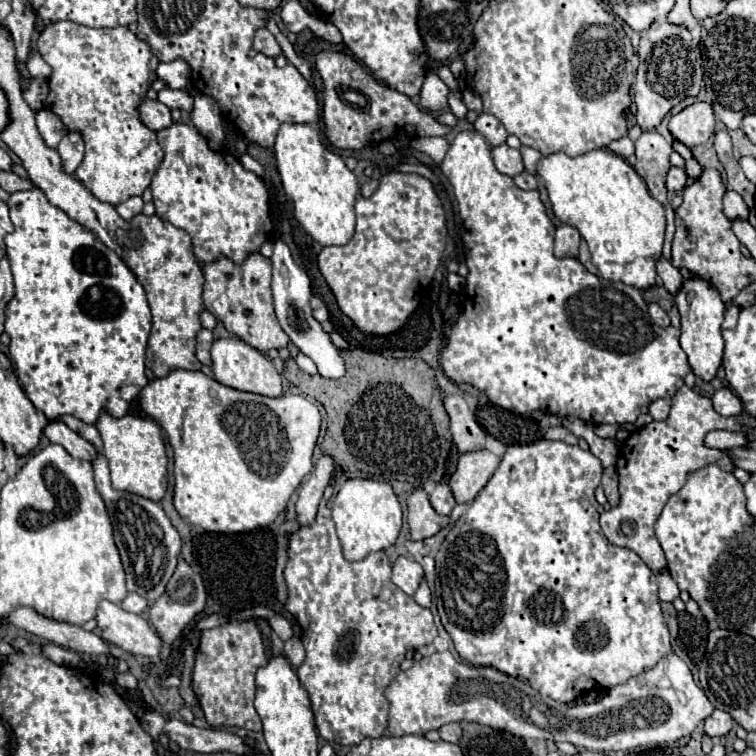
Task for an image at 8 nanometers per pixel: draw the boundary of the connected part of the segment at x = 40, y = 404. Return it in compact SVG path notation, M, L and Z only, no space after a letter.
M34 188L34 190L24 190L24 192L10 194L8 208L10 208L10 218L12 218L12 224L14 224L14 232L6 236L6 256L8 256L10 266L12 266L16 296L6 306L6 334L10 336L10 358L12 358L12 364L16 368L16 376L20 380L24 392L28 394L30 402L40 412L44 412L44 416L48 420L56 420L60 416L70 414L70 416L76 416L76 418L80 418L80 420L84 420L88 424L94 424L98 420L98 414L104 408L116 418L124 416L128 412L130 402L148 384L148 378L144 374L144 360L146 360L144 352L146 352L146 342L148 342L150 328L152 328L152 318L150 318L150 308L148 308L146 292L144 292L142 284L138 282L134 272L124 264L124 260L116 252L108 250L104 246L104 242L94 232L84 230L78 222L70 220L60 208L52 206L42 190Z

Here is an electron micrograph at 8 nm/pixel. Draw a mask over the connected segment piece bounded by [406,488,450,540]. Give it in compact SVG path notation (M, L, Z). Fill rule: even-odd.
M422 488L414 490L406 504L408 504L408 524L410 524L412 540L430 538L450 522L448 516L436 514L428 494Z

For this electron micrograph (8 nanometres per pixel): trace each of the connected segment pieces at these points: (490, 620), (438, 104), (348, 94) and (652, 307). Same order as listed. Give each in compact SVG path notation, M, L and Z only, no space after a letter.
M538 440L526 446L520 444L508 446L500 466L492 474L488 484L480 490L480 494L474 498L474 502L468 506L468 510L458 518L458 522L448 532L446 540L442 542L436 554L436 572L440 576L444 602L444 614L440 618L460 658L476 666L492 666L514 678L526 678L534 690L554 698L556 702L574 702L578 694L592 690L596 686L612 688L616 684L624 684L628 678L638 676L640 672L656 666L656 662L664 654L672 652L670 632L660 610L656 576L648 566L644 566L644 562L632 550L612 546L600 530L596 512L598 502L594 498L594 490L596 486L600 486L600 476L602 476L600 460L590 450L580 450L578 446L570 446L566 442Z
M430 72L420 92L420 106L428 112L448 110L448 94L450 94L450 88L440 80L436 72Z
M344 90L342 96L344 96L344 100L346 100L348 104L352 104L352 106L358 106L358 108L364 108L364 106L366 106L366 98L364 98L360 92L356 92L356 90Z
M648 304L648 314L650 314L650 318L658 324L658 326L668 326L670 324L670 318L668 318L668 314L666 314L666 310L662 310L658 304Z

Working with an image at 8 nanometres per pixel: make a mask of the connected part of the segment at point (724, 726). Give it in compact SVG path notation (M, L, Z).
M714 710L714 714L704 722L704 732L710 738L722 738L730 732L730 728L732 728L732 716L722 710Z

